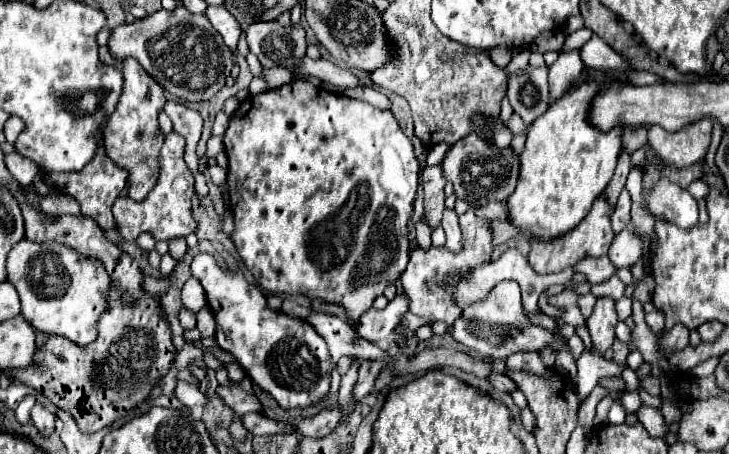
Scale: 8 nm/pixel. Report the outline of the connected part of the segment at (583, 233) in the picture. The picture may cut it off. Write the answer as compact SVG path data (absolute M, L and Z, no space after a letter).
M598 197L590 209L590 213L580 221L580 225L576 229L572 229L566 235L560 235L552 241L538 241L538 239L530 239L530 253L528 253L528 261L530 265L538 271L538 273L560 273L566 267L576 265L578 261L586 259L586 257L602 257L608 253L612 239L614 239L614 231L610 227L610 217L612 215L612 207L610 203L602 197Z

